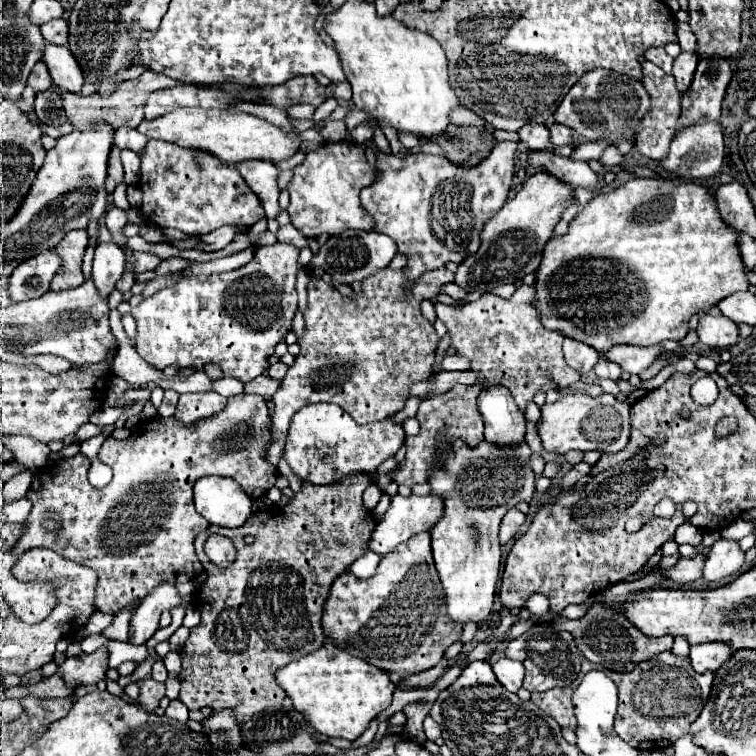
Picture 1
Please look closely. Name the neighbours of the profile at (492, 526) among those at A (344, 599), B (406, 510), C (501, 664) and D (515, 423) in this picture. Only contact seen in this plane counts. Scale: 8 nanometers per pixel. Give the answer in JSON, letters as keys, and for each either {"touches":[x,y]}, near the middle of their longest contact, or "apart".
{"A":{"touches":[441,583]},"B":{"touches":[443,508]},"C":"apart","D":{"touches":[502,445]}}

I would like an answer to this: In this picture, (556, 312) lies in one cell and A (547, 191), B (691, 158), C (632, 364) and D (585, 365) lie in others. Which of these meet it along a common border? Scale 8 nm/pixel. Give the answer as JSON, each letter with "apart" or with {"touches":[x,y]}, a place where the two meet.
{"A":{"touches":[542,252]},"B":{"touches":[684,179]},"C":{"touches":[628,344]},"D":{"touches":[582,342]}}

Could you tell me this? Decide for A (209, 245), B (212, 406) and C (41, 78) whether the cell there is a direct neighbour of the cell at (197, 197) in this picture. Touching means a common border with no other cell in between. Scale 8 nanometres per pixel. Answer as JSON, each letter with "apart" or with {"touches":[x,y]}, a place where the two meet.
{"A":{"touches":[217,228]},"B":"apart","C":"apart"}

